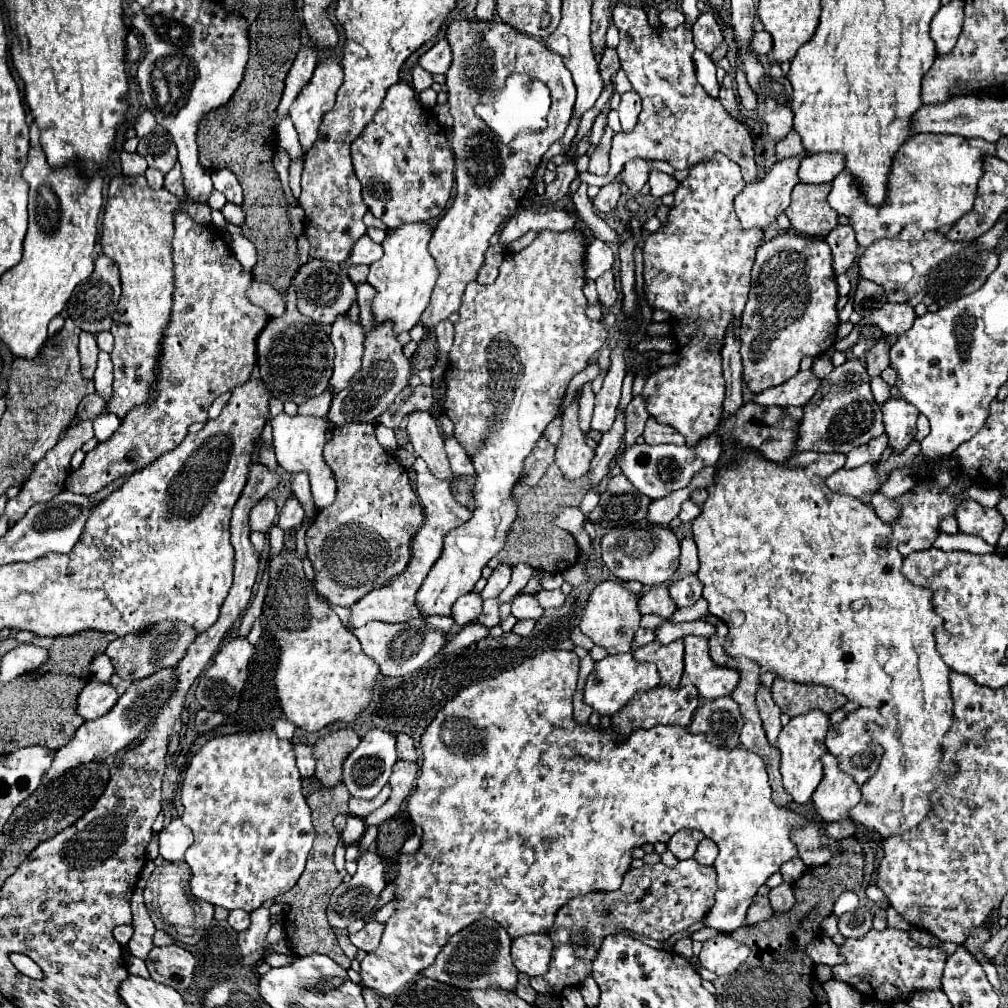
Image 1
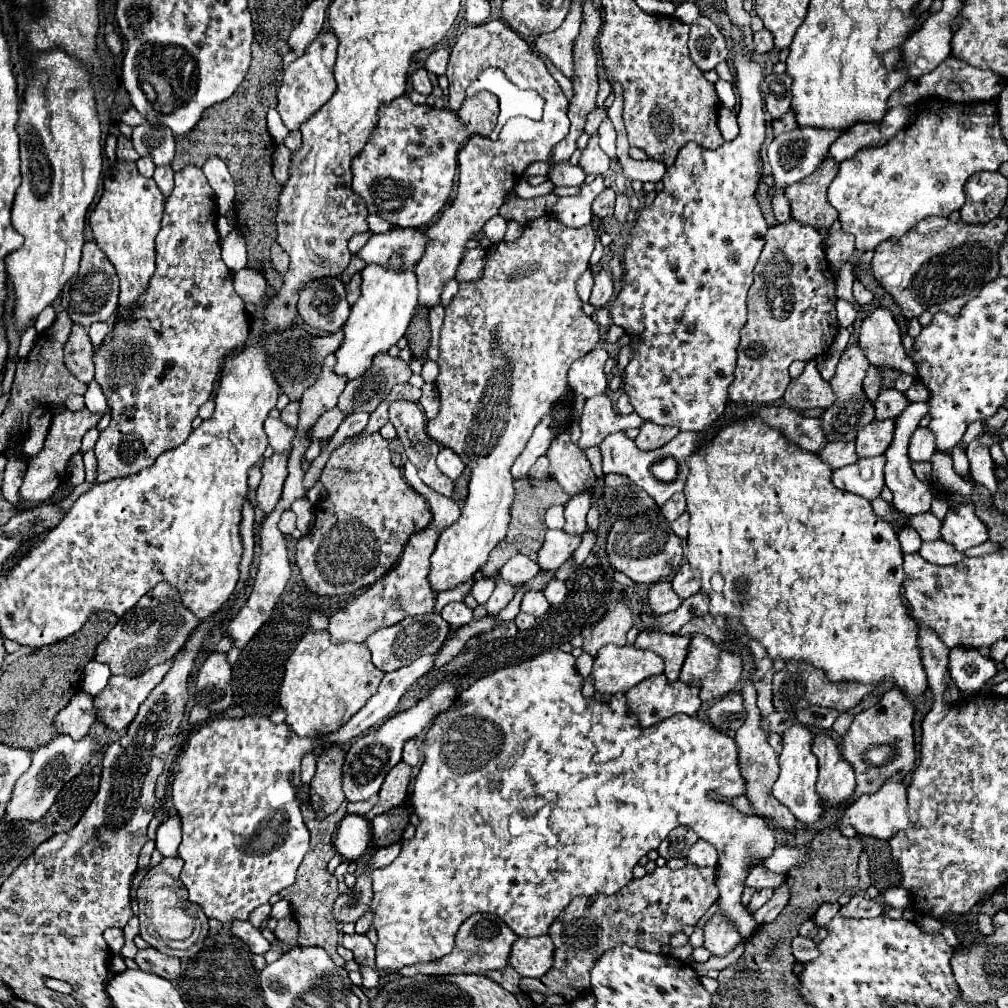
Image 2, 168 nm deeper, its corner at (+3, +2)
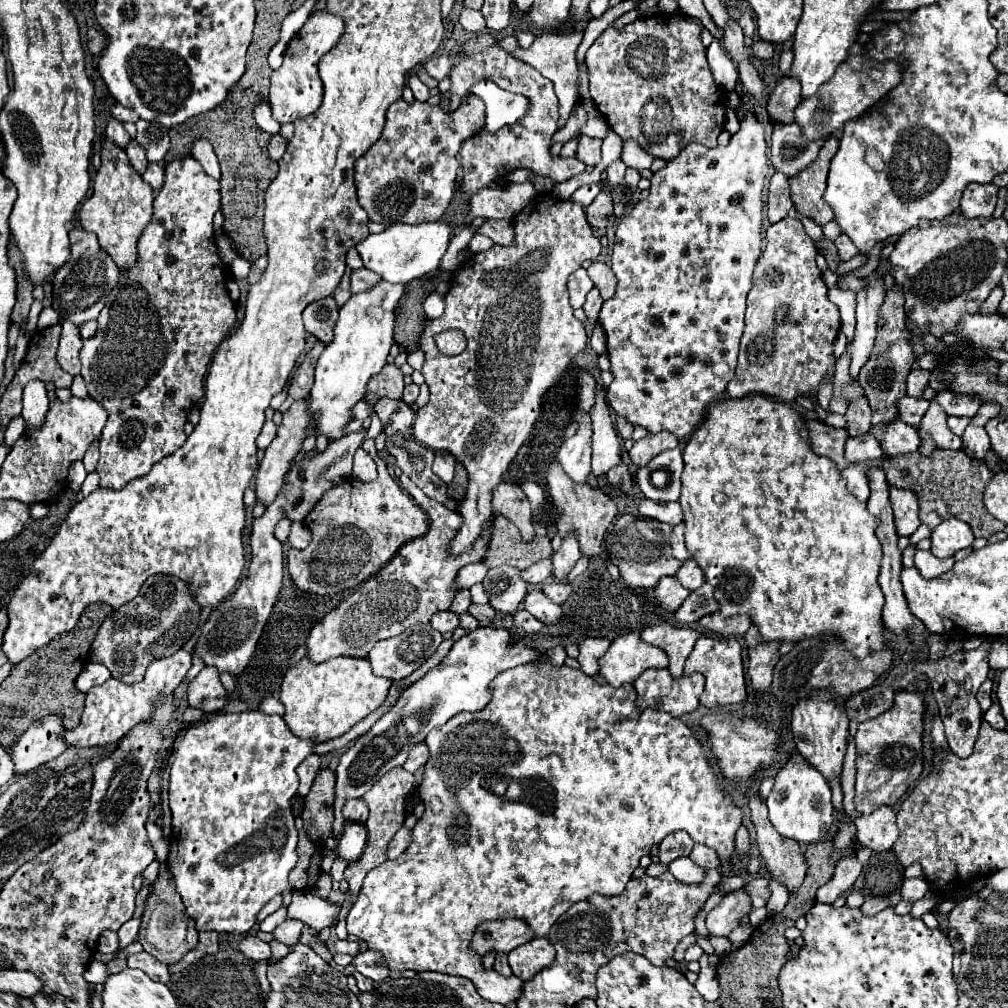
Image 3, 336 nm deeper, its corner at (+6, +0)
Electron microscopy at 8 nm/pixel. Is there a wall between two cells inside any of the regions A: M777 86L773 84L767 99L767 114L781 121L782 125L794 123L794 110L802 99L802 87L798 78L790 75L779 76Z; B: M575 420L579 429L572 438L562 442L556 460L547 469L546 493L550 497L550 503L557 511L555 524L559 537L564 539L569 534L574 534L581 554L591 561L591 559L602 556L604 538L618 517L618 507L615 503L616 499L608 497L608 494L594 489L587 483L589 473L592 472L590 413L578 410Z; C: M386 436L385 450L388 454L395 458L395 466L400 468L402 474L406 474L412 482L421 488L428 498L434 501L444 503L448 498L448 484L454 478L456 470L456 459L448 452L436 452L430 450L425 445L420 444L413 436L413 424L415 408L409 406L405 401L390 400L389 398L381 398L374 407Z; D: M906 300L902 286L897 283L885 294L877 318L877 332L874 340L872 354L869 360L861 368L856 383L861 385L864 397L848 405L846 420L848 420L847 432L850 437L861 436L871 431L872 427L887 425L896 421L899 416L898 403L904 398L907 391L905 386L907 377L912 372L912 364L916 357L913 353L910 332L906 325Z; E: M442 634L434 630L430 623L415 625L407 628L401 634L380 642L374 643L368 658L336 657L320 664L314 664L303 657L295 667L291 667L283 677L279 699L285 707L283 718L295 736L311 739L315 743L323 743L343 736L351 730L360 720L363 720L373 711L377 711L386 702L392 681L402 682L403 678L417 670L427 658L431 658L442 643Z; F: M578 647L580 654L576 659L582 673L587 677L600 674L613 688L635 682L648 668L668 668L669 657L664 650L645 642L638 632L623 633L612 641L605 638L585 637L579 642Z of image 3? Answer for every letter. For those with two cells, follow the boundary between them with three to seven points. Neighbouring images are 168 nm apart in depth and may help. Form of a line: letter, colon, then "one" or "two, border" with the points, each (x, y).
A: one
B: two, border (557, 459), (562, 470), (573, 481), (586, 483)
C: two, border (437, 452), (431, 468), (447, 485)
D: two, border (863, 397), (867, 400), (871, 410), (870, 423), (872, 426)
E: two, border (368, 658), (371, 670), (376, 675), (388, 678), (391, 681)
F: two, border (611, 641), (598, 660), (598, 673)

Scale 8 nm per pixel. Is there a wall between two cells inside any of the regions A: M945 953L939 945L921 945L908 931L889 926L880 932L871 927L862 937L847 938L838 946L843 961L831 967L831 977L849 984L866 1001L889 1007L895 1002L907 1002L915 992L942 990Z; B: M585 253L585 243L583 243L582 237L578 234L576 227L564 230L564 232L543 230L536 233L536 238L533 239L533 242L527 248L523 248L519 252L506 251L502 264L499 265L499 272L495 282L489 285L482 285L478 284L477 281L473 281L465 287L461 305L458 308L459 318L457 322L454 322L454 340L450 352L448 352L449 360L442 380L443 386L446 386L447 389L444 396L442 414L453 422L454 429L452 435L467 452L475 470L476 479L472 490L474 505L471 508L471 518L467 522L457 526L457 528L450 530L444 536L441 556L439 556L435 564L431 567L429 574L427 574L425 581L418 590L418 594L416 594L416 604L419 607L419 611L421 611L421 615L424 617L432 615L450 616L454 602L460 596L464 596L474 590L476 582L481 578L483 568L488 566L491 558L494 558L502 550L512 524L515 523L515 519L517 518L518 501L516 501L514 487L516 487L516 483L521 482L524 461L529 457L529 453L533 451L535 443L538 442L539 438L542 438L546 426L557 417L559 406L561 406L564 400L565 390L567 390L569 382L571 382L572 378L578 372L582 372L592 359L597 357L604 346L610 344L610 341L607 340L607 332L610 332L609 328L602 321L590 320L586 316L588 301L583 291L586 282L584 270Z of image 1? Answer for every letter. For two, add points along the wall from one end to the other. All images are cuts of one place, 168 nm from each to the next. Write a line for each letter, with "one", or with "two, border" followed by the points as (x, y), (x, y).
A: one
B: one

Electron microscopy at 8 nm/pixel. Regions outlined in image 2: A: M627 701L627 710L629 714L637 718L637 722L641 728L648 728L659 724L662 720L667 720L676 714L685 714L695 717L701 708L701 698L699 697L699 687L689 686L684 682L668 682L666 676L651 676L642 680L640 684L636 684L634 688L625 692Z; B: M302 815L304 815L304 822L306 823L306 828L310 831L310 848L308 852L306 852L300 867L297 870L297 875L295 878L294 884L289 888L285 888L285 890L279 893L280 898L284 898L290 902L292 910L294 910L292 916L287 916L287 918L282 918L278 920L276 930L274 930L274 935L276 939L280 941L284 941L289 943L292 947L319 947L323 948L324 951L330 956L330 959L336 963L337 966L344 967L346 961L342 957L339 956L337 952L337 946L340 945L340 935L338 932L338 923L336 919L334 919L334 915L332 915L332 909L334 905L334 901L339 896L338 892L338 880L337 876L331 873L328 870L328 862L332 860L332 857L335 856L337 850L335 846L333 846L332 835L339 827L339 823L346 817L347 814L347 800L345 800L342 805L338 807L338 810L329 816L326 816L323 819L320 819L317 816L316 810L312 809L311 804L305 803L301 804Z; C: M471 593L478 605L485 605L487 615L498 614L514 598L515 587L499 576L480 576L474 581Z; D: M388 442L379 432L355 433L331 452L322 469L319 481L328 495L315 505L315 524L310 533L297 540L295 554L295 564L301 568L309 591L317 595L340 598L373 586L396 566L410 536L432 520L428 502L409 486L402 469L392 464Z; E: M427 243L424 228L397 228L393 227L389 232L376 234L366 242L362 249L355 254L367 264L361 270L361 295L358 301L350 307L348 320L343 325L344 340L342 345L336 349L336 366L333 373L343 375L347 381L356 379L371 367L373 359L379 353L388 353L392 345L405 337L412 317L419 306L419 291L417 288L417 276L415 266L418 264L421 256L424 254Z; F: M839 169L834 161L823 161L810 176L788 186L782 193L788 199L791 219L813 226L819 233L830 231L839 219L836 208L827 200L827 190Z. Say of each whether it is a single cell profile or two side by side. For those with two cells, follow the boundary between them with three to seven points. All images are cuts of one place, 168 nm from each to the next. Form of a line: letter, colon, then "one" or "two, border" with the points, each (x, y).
A: one
B: two, border (292, 915), (298, 928), (296, 939), (298, 945)
C: two, border (495, 576), (495, 588), (485, 604)
D: one
E: two, border (367, 265), (387, 264), (399, 250), (403, 259), (402, 264), (414, 267)
F: one

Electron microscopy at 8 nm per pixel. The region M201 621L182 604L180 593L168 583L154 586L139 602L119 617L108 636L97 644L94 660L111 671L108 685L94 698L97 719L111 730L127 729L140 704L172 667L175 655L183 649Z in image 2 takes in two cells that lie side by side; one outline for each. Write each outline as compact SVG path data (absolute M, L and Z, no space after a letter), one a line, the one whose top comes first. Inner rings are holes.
M161 583L154 586L147 594L144 594L144 597L139 600L134 608L124 613L124 616L119 617L116 626L110 630L108 636L104 640L101 640L100 644L97 644L95 657L93 659L108 666L111 675L137 677L157 664L173 661L175 655L183 649L186 641L192 635L193 630L197 629L199 624L201 624L201 621L195 614L192 614L189 608L184 607L184 604L182 604L178 590L170 587L168 583Z
M173 661L162 662L137 677L111 675L108 685L94 698L97 719L111 730L127 729L140 704L167 674Z

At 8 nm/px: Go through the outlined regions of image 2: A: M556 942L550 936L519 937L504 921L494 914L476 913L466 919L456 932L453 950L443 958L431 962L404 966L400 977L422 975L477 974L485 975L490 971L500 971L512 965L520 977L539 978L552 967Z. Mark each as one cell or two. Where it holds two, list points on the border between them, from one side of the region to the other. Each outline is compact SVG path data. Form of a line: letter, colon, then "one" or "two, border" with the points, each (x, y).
A: two, border (518, 936), (511, 945), (508, 954), (509, 964)

